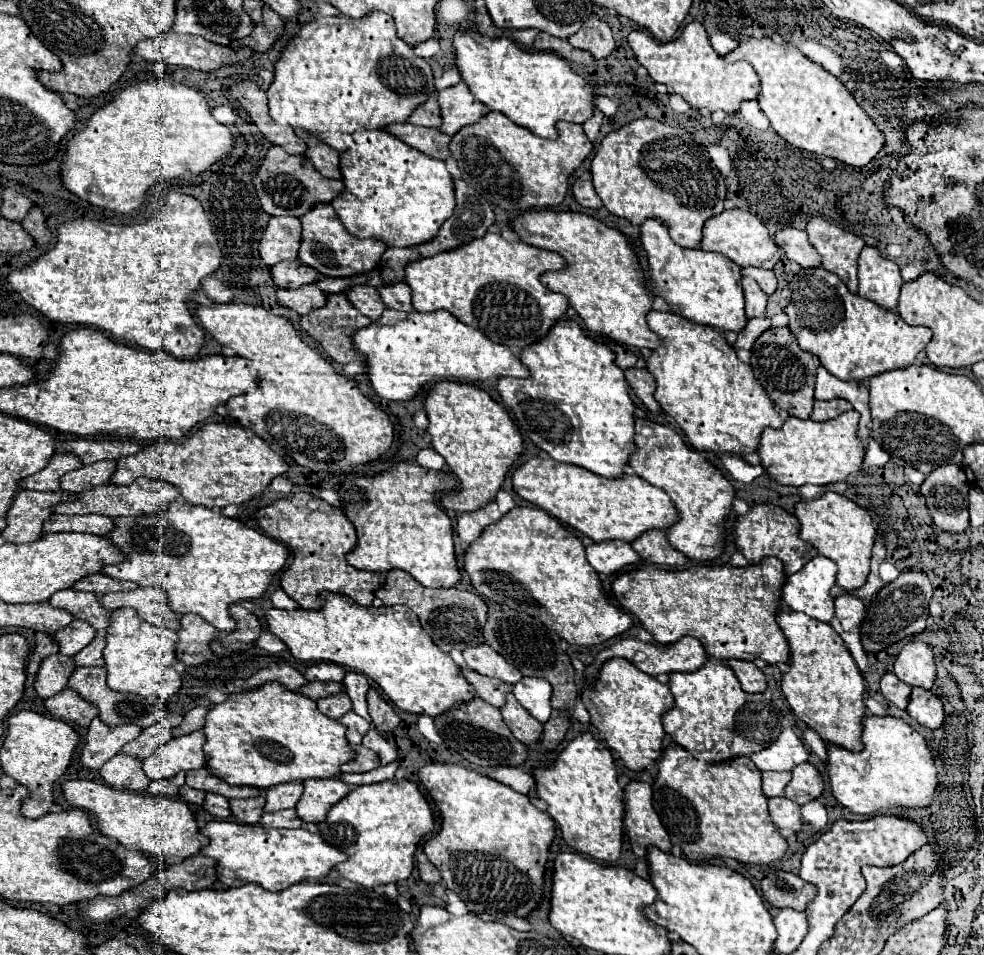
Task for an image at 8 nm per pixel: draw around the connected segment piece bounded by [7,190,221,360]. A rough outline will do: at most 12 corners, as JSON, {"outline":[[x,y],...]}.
{"outline":[[203,206],[77,218],[9,274],[61,324],[197,358],[221,266]]}

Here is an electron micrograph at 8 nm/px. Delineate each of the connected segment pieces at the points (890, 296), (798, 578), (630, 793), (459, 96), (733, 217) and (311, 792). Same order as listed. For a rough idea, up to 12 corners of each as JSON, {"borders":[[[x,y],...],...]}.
{"borders":[[[865,246],[859,256],[859,294],[895,310],[899,266]],[[815,556],[789,576],[783,602],[831,624],[837,564]],[[647,782],[625,786],[625,830],[635,856],[671,852]],[[465,82],[439,90],[441,130],[451,136],[489,112]],[[747,210],[703,226],[701,248],[773,270],[781,252]],[[305,780],[297,814],[307,824],[325,820],[349,794],[343,780]]]}

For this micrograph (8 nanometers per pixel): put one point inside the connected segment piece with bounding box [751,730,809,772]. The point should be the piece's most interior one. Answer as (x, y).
(788, 751)

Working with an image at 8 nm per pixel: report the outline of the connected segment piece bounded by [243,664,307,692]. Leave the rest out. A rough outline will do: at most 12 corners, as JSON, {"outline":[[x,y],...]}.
{"outline":[[273,664],[245,680],[243,690],[279,682],[297,690],[307,680],[285,664]]}

